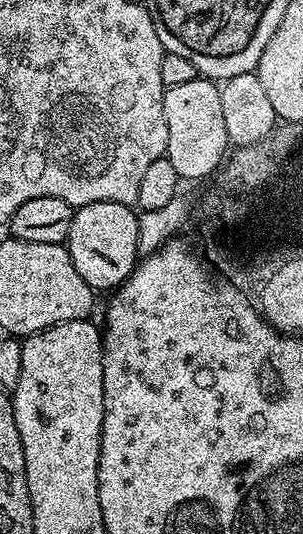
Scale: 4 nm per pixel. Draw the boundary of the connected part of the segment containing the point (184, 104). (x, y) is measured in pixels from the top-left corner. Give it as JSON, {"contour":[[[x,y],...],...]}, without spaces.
{"contour":[[[204,77],[166,90],[163,117],[167,117],[167,158],[175,165],[178,180],[208,180],[222,166],[230,150],[227,129],[223,126],[223,108],[219,105],[220,92],[214,80]]]}

